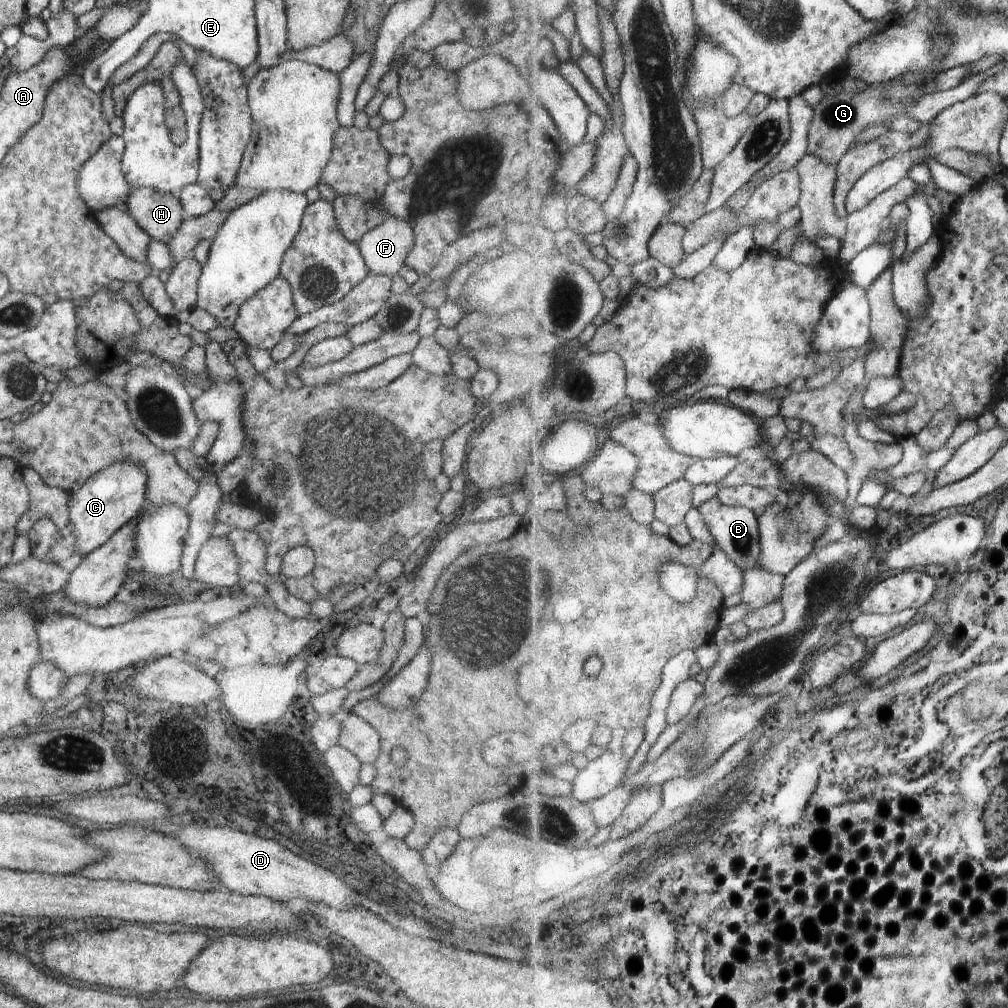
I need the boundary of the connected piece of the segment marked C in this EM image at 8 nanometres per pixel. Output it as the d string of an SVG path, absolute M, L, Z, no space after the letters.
M114 462L88 478L80 490L71 493L68 504L69 522L74 526L72 533L76 536L76 548L80 556L89 555L100 548L122 526L136 518L146 506L146 486L148 482L142 466L138 466L136 462Z

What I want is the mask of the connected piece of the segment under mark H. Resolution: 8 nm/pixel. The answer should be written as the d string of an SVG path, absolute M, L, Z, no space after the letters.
M132 187L124 205L144 232L164 244L172 240L186 218L179 198L152 188Z

